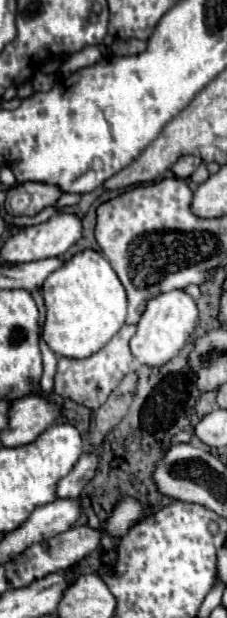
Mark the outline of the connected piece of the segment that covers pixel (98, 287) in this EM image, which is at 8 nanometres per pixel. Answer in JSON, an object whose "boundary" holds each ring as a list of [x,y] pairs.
{"boundary":[[[82,251],[54,271],[40,289],[46,305],[42,339],[58,357],[86,359],[98,353],[126,323],[126,293],[104,255]]]}

